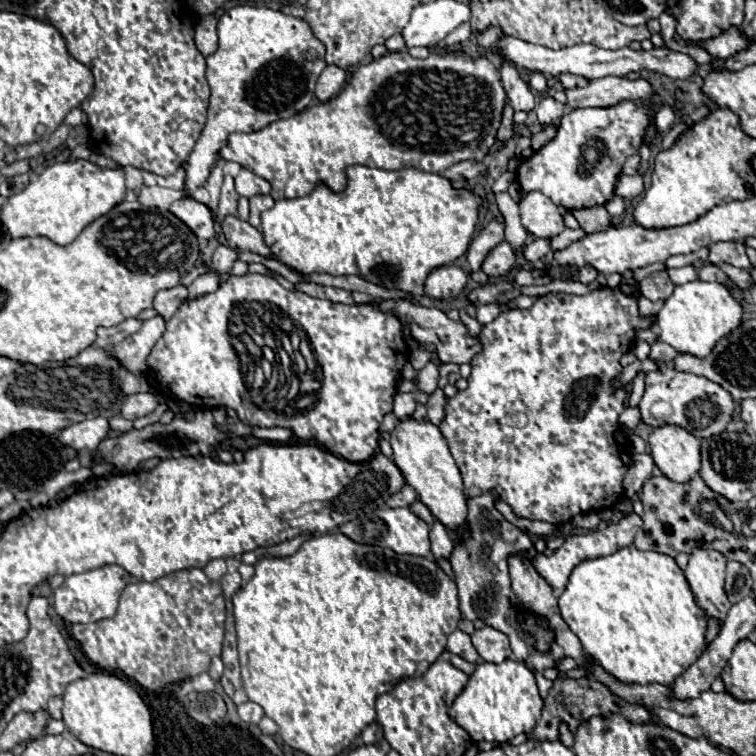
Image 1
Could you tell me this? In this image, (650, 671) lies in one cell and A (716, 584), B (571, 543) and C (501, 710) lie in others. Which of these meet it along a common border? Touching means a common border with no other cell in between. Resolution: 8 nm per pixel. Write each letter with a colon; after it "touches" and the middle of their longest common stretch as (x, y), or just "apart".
A: touches (694, 594)
B: touches (591, 559)
C: apart

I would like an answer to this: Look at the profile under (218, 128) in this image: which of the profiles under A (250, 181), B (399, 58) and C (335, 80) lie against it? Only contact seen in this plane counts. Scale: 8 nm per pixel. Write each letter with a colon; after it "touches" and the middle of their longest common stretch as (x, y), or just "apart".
A: apart
B: touches (262, 127)
C: touches (315, 89)

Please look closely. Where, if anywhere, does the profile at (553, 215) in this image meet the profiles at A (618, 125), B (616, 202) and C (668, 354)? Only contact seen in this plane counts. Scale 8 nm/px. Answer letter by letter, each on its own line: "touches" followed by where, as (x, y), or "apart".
A: touches (544, 195)
B: apart
C: apart

